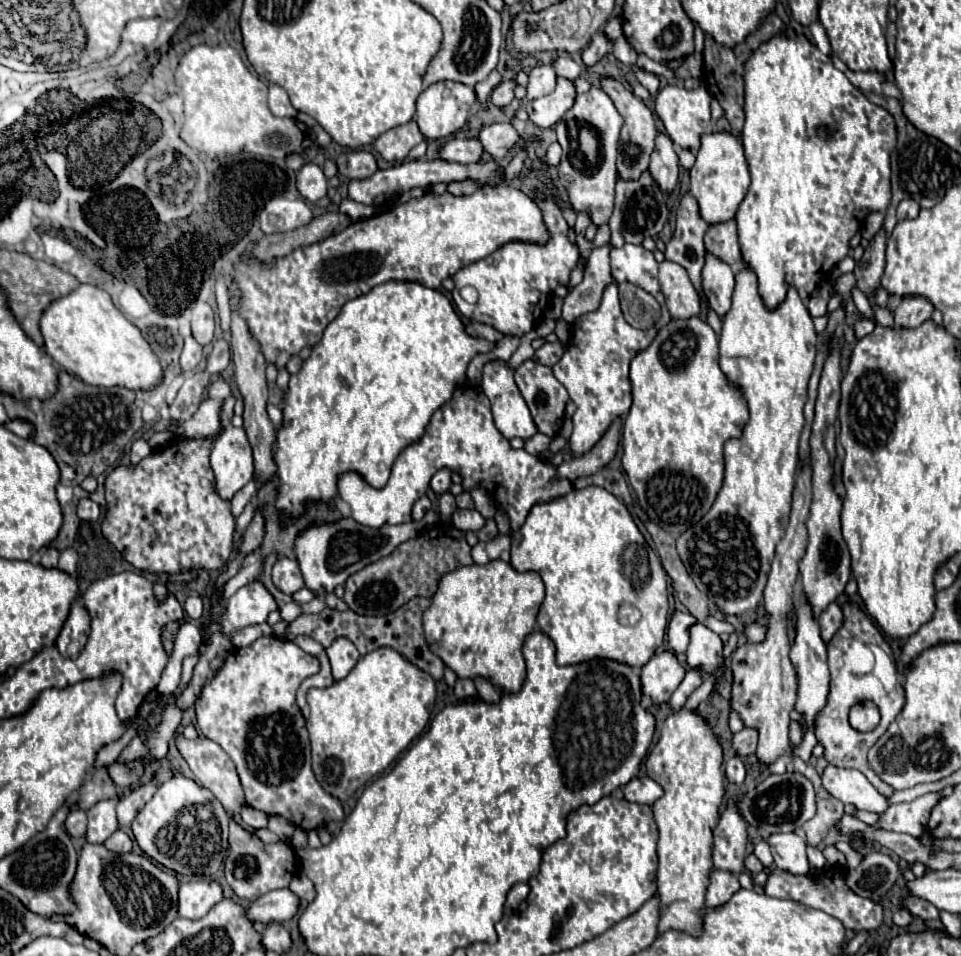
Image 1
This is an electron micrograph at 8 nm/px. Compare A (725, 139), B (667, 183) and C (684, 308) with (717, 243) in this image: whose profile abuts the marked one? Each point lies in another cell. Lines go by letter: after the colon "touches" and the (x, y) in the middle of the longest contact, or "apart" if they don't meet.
A: touches (721, 221)
B: apart
C: apart

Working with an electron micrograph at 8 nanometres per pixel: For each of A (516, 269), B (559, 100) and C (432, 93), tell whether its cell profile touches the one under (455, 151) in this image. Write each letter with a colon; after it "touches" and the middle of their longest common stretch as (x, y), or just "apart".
A: apart
B: apart
C: touches (449, 136)

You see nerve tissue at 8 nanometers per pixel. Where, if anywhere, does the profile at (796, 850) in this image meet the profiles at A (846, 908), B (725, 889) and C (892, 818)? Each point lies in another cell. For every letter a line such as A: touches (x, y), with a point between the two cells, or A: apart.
A: touches (789, 871)
B: apart
C: apart

